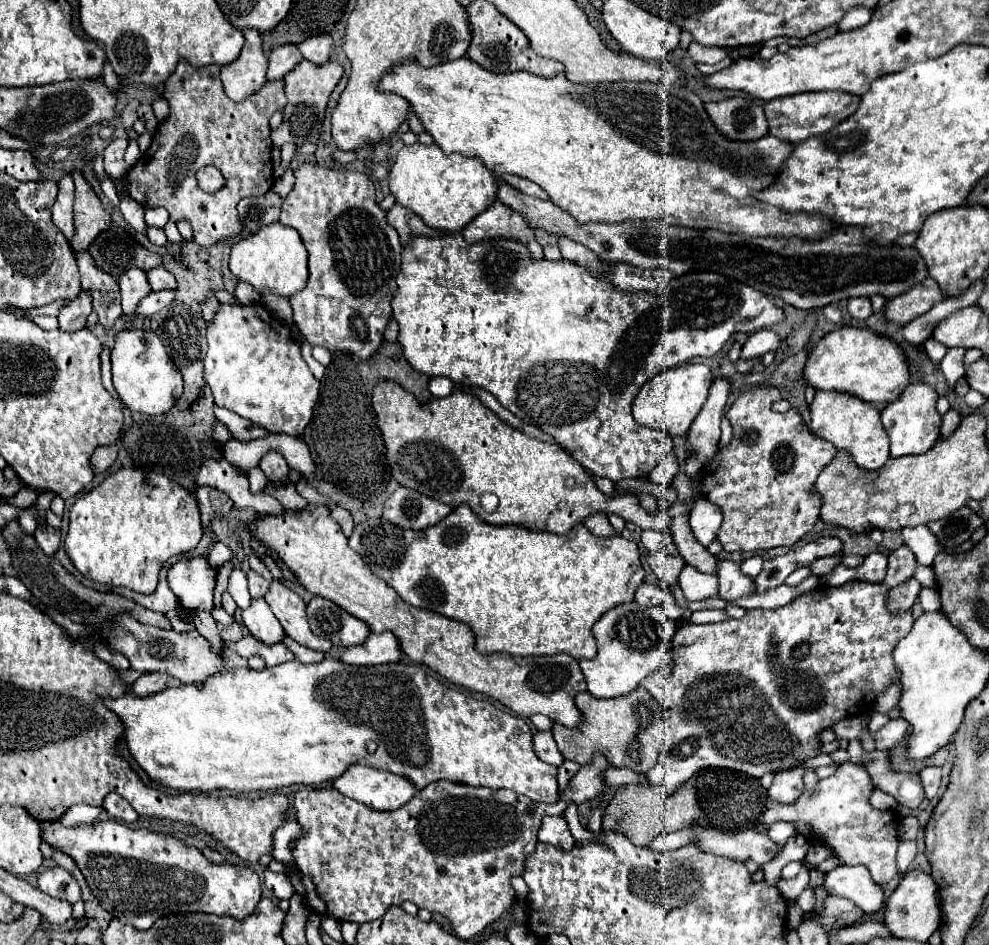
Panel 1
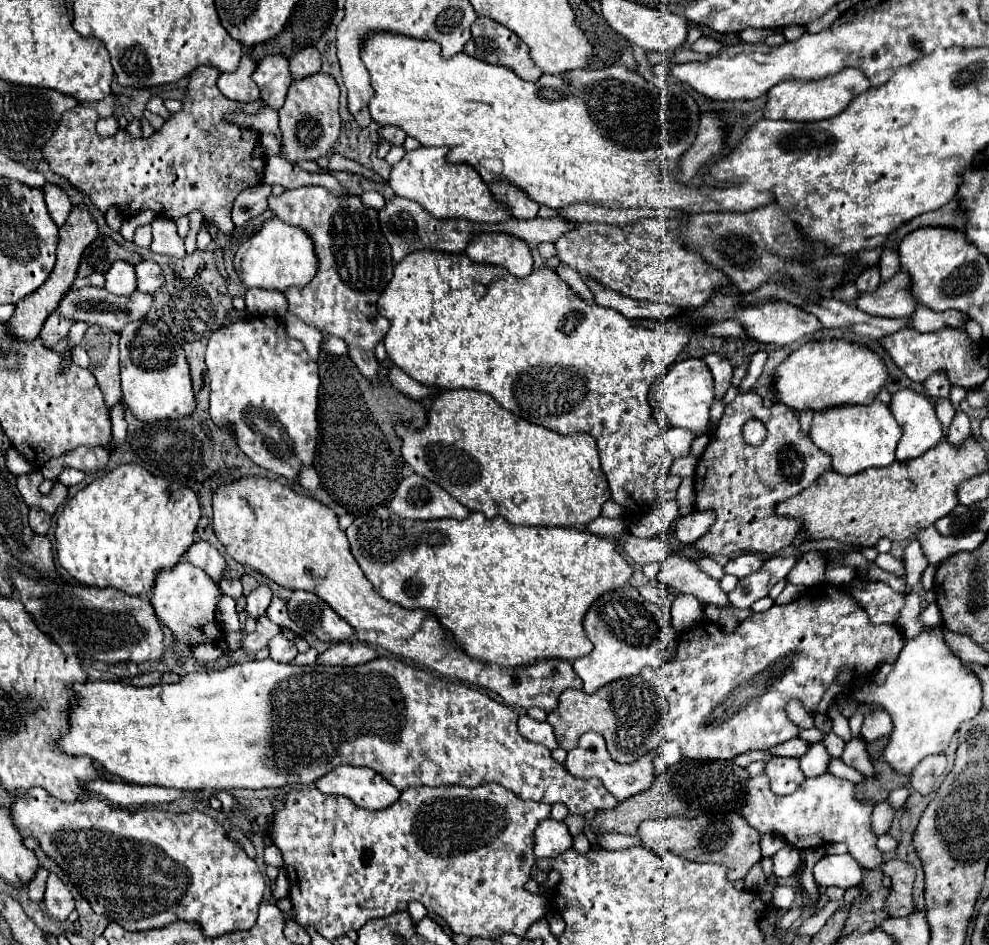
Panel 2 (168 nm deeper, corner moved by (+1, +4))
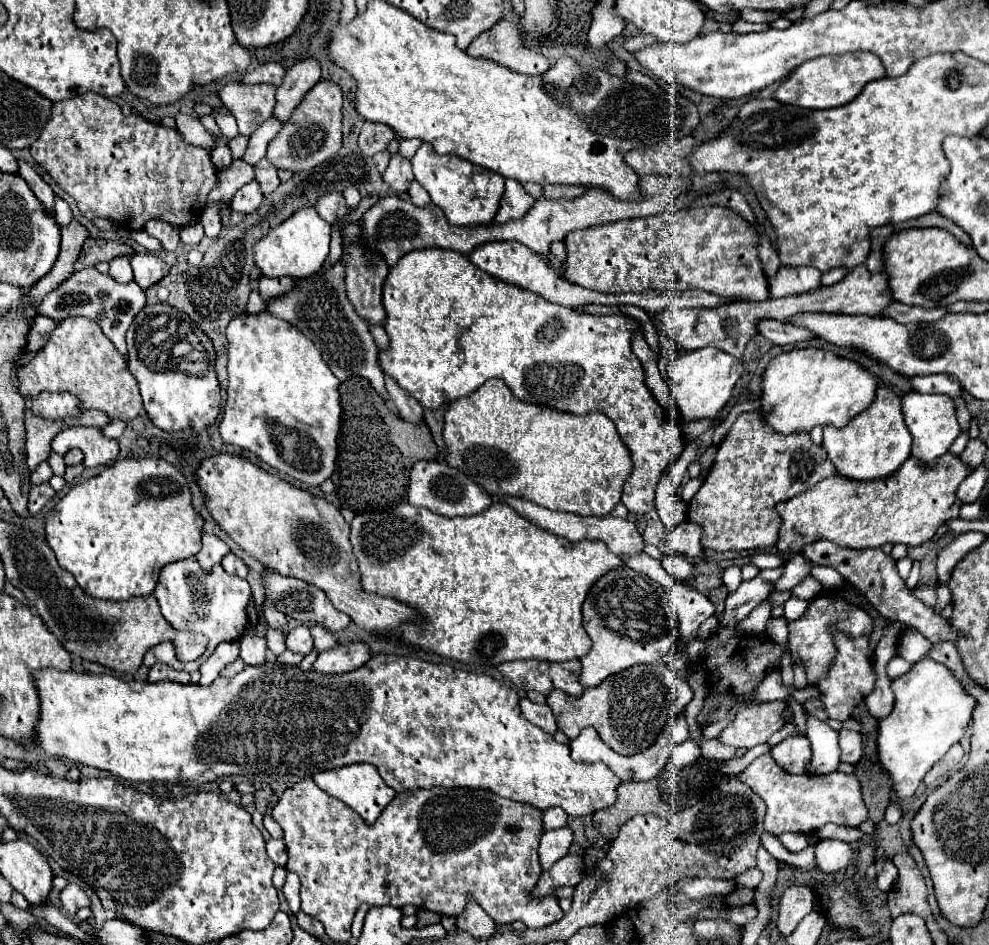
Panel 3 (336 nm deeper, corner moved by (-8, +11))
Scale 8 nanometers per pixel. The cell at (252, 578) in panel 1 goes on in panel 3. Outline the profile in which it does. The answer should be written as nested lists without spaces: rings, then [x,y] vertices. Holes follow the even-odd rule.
[[[264,602],[264,612],[262,614],[264,614],[270,628],[276,628],[276,630],[284,628],[286,616],[280,610],[276,610],[276,606],[272,606],[272,602]]]

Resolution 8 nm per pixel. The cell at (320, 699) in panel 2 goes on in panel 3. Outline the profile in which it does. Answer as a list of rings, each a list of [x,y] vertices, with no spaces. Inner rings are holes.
[[[376,654],[372,656],[364,666],[348,672],[348,674],[316,674],[316,670],[302,670],[298,666],[280,664],[266,660],[260,666],[246,666],[240,674],[234,678],[218,676],[212,684],[178,684],[178,682],[126,682],[120,678],[114,678],[110,674],[80,674],[80,672],[62,672],[54,668],[38,670],[36,672],[36,688],[40,690],[40,726],[38,726],[38,746],[42,752],[66,758],[74,764],[86,764],[94,766],[106,772],[112,772],[114,776],[120,776],[124,780],[132,782],[172,782],[182,786],[200,786],[206,782],[214,782],[220,776],[238,776],[238,774],[294,774],[298,778],[310,778],[316,772],[334,770],[340,766],[348,766],[354,762],[370,762],[378,768],[380,776],[388,786],[392,786],[396,792],[412,790],[412,788],[432,788],[432,786],[446,786],[446,788],[488,788],[496,792],[502,798],[526,802],[536,808],[552,808],[560,806],[572,816],[586,816],[592,812],[598,812],[602,808],[608,808],[616,802],[616,788],[620,784],[620,778],[610,772],[608,766],[602,762],[594,764],[580,764],[574,762],[570,756],[570,748],[566,744],[558,744],[550,734],[540,730],[538,726],[532,726],[528,720],[520,714],[520,698],[516,690],[504,682],[496,680],[486,674],[474,674],[464,672],[458,668],[452,668],[448,664],[434,664],[412,656],[396,656],[396,654]]]

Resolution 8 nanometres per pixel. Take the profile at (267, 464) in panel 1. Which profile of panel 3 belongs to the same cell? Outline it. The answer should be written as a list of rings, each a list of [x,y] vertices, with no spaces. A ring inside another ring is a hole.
[[[268,312],[232,318],[226,340],[228,400],[220,420],[222,440],[250,450],[290,478],[320,486],[336,466],[340,380],[326,366],[310,338]]]

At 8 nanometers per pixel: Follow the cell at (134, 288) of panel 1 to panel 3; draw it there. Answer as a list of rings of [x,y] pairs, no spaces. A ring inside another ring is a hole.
[[[120,256],[120,258],[114,258],[110,262],[110,272],[108,272],[116,282],[120,284],[128,284],[132,280],[132,266],[130,266],[130,260],[126,256]]]

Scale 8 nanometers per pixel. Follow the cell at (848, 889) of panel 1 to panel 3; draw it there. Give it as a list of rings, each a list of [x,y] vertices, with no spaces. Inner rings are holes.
[[[820,840],[816,844],[816,862],[822,872],[838,872],[854,862],[854,848],[840,840]]]

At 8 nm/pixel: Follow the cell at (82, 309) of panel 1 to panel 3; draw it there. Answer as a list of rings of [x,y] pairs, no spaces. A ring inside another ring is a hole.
[[[36,316],[28,334],[28,352],[36,354],[40,350],[40,346],[44,346],[44,342],[50,338],[52,330],[56,328],[56,320],[54,318],[44,318],[44,316]]]

